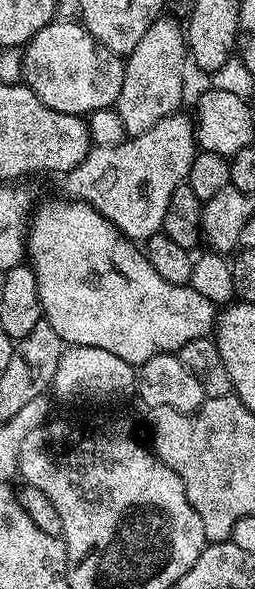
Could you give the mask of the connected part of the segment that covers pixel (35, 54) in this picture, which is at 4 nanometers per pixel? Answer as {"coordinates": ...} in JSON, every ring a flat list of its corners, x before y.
{"coordinates":[[55,18,35,34,22,52,22,80,52,110,89,117,91,112,114,108,126,65,119,53,108,50,77,19]]}

